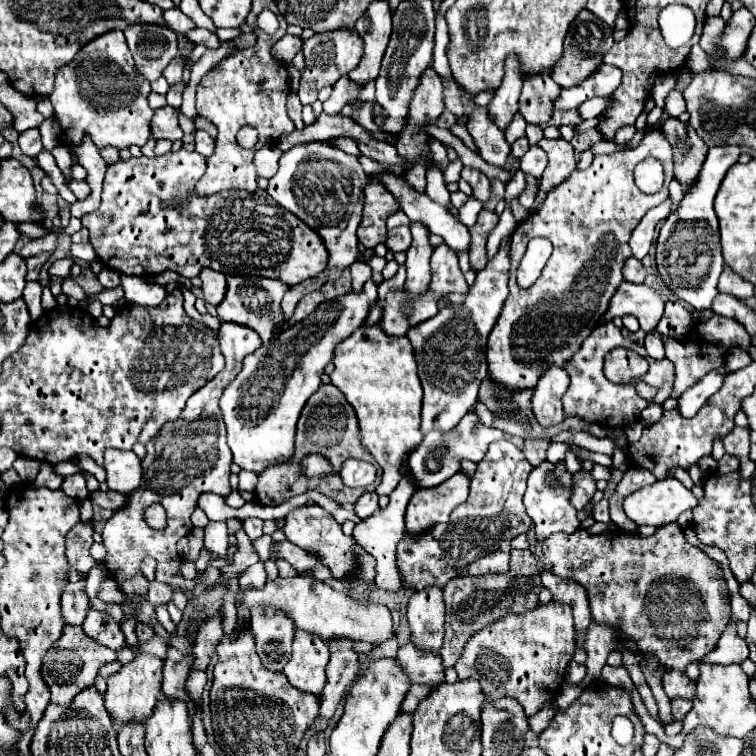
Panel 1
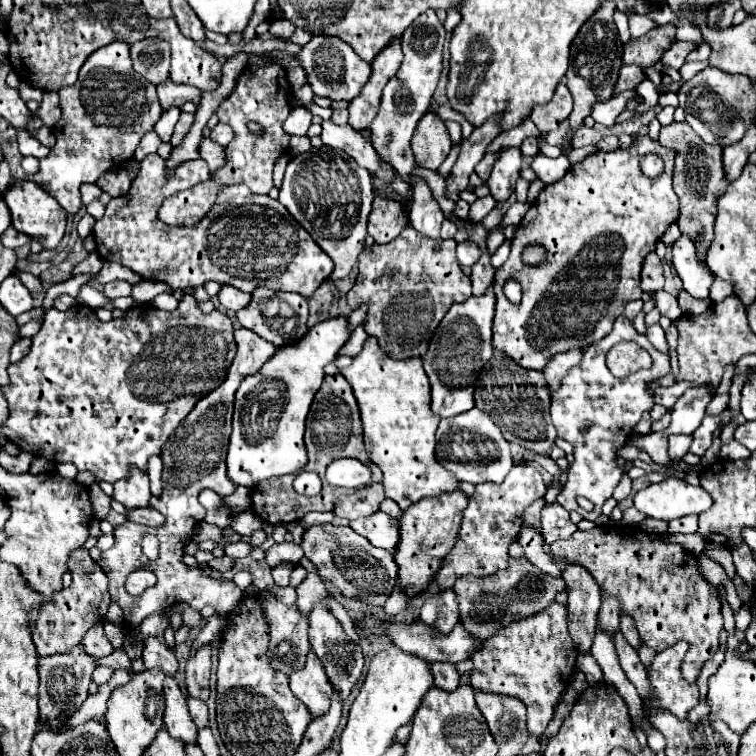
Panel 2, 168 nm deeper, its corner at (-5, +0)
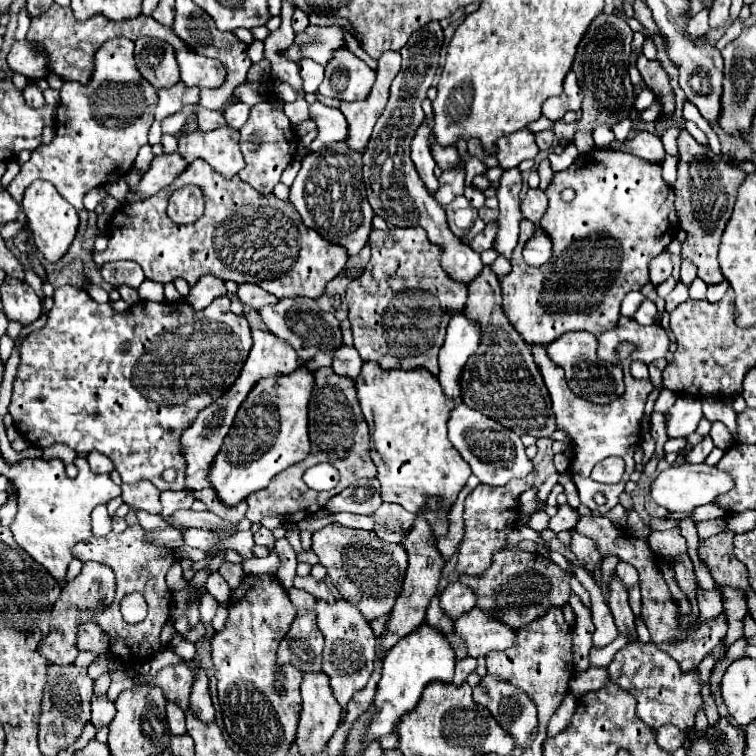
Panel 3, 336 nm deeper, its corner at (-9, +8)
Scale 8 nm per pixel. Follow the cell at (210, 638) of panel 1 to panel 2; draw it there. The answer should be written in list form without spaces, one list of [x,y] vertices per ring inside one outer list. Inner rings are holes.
[[[206,645],[198,649],[194,657],[186,663],[186,689],[192,697],[208,699],[208,679],[210,679],[210,667],[212,667],[212,647]]]

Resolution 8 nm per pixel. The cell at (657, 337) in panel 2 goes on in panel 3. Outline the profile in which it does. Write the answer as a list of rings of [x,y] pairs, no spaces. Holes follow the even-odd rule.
[[[644,297],[642,303],[640,303],[640,307],[636,309],[636,313],[632,315],[632,319],[638,321],[640,325],[654,325],[654,317],[656,317],[656,313],[658,313],[656,305],[654,305],[648,297]]]

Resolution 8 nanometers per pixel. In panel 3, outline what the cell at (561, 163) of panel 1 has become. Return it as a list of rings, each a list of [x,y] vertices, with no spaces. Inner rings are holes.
[[[598,15],[584,39],[578,45],[578,53],[572,65],[572,71],[578,77],[578,85],[584,93],[582,101],[582,115],[576,121],[574,145],[578,153],[588,153],[594,149],[592,131],[600,125],[612,129],[620,119],[628,119],[630,111],[634,109],[634,85],[628,75],[628,57],[630,57],[630,43],[632,43],[632,29],[626,21],[616,15]]]

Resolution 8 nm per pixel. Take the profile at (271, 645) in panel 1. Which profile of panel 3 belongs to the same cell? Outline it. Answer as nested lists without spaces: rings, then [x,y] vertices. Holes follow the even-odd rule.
[[[302,611],[278,649],[278,663],[290,663],[302,673],[322,671],[324,635],[316,625],[316,613]]]

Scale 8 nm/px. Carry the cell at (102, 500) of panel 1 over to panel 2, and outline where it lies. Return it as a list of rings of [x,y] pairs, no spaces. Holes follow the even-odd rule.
[[[138,507],[138,509],[128,509],[128,511],[126,511],[126,519],[134,521],[134,523],[150,525],[150,527],[158,527],[158,525],[162,525],[162,521],[164,521],[164,517],[162,517],[162,515],[158,513],[158,511],[150,509],[150,507]]]

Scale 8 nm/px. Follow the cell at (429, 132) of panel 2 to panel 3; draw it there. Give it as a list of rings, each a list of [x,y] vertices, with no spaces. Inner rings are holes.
[[[432,143],[432,155],[434,155],[434,161],[438,163],[438,167],[440,167],[442,171],[460,165],[460,155],[458,155],[456,147],[446,147],[446,149],[442,149],[440,145],[434,145],[434,143]]]

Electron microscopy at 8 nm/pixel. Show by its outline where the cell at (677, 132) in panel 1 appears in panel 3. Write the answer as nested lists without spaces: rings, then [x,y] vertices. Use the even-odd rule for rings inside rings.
[[[680,131],[678,149],[682,159],[678,163],[678,181],[674,185],[674,195],[680,229],[686,231],[686,241],[682,243],[680,257],[696,265],[698,277],[706,285],[718,285],[724,281],[718,265],[720,237],[732,217],[738,187],[744,183],[746,175],[740,169],[730,167],[724,161],[726,157],[718,157],[712,153],[712,149],[698,145],[688,131]]]

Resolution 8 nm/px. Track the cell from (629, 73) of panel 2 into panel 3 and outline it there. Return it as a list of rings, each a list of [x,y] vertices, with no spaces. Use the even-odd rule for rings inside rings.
[[[644,55],[638,57],[638,71],[646,81],[646,87],[654,91],[656,99],[662,99],[662,117],[670,117],[674,113],[674,91],[670,87],[667,72],[657,60],[646,59]]]

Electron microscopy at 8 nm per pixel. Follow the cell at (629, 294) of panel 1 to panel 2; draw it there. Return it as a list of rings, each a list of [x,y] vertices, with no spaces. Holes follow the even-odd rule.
[[[666,291],[644,293],[644,301],[654,301],[654,303],[656,303],[656,309],[658,309],[662,315],[666,315],[668,319],[672,319],[672,321],[682,315],[676,297],[670,295],[670,293],[666,293]]]

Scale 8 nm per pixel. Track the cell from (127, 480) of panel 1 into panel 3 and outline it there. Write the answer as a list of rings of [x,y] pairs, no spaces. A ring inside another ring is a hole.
[[[148,481],[138,483],[122,483],[122,499],[136,511],[148,513],[162,513],[160,505],[160,491],[150,485]]]

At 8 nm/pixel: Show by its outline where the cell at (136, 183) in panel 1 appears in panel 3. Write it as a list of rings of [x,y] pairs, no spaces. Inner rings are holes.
[[[206,161],[190,163],[174,179],[174,183],[164,187],[158,195],[154,195],[146,201],[132,203],[132,205],[122,205],[110,221],[108,235],[110,235],[108,247],[102,253],[94,251],[96,269],[102,269],[106,263],[112,263],[112,261],[128,259],[128,261],[134,261],[142,267],[146,279],[158,281],[162,285],[174,281],[176,277],[182,277],[184,281],[188,281],[190,287],[194,287],[202,275],[216,275],[224,281],[260,285],[264,291],[276,295],[278,299],[284,299],[284,297],[318,299],[324,293],[328,281],[332,281],[336,275],[340,275],[340,271],[344,269],[346,261],[348,261],[346,249],[326,241],[324,237],[314,233],[314,229],[306,229],[302,225],[302,221],[298,221],[298,213],[294,213],[294,205],[290,205],[290,201],[280,201],[274,195],[260,195],[250,185],[240,181],[238,175],[234,175],[230,181],[226,181],[220,173],[214,173],[214,169],[210,169],[210,165],[206,165]],[[184,185],[196,185],[202,189],[206,209],[198,221],[188,223],[188,225],[176,225],[168,217],[166,207],[168,207],[170,195],[178,187],[184,187]]]

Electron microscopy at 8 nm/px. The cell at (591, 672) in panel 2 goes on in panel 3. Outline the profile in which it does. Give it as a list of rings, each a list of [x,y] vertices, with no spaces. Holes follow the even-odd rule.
[[[634,641],[614,655],[612,663],[608,665],[608,673],[612,683],[620,685],[638,699],[636,713],[654,731],[666,723],[676,725],[682,731],[694,729],[696,711],[702,709],[702,681],[698,671],[684,673],[680,665],[658,645]]]

